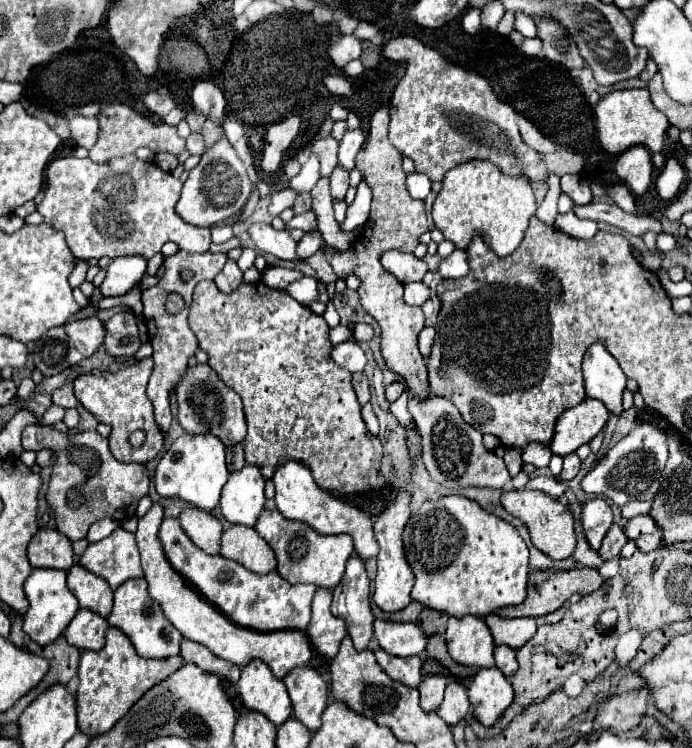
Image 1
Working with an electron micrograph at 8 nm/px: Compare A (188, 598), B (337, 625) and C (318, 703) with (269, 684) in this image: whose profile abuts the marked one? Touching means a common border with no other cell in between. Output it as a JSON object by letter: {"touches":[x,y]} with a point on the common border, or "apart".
{"A":{"touches":[267,665]},"B":"apart","C":{"touches":[288,697]}}

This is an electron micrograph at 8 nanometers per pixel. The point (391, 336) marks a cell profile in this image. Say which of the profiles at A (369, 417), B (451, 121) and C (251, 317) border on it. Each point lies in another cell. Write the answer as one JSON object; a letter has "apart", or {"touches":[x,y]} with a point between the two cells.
{"A":"apart","B":{"touches":[388,133]},"C":"apart"}

